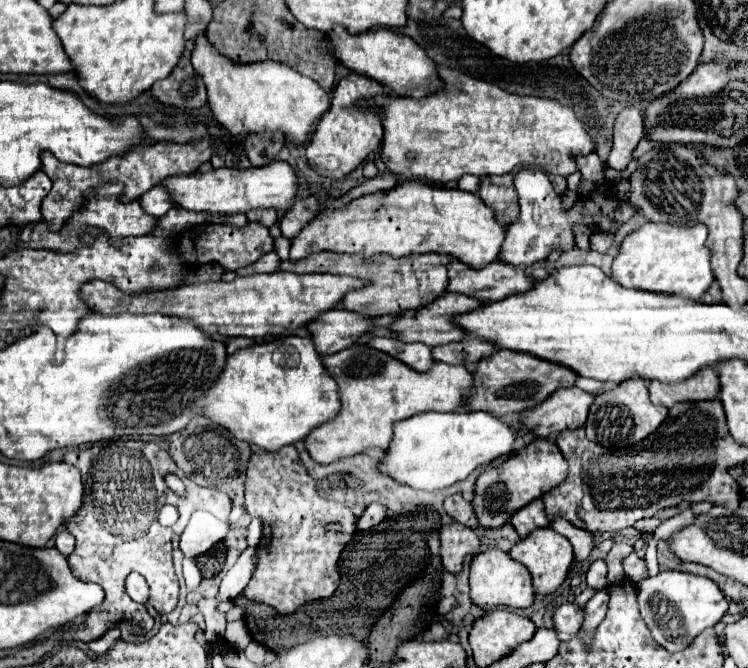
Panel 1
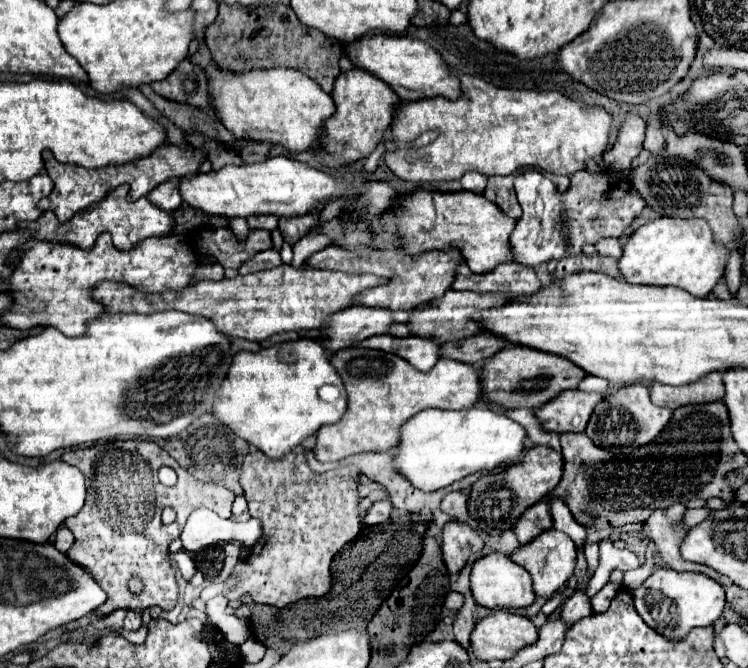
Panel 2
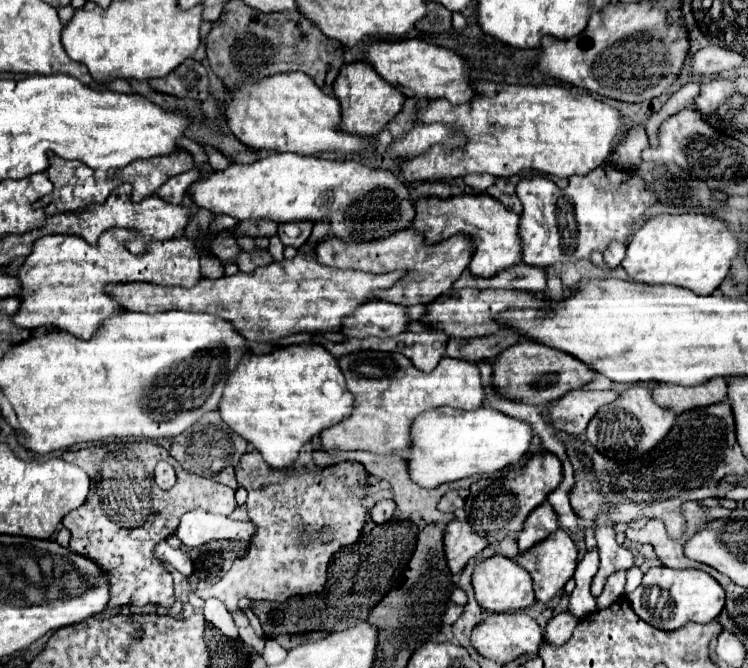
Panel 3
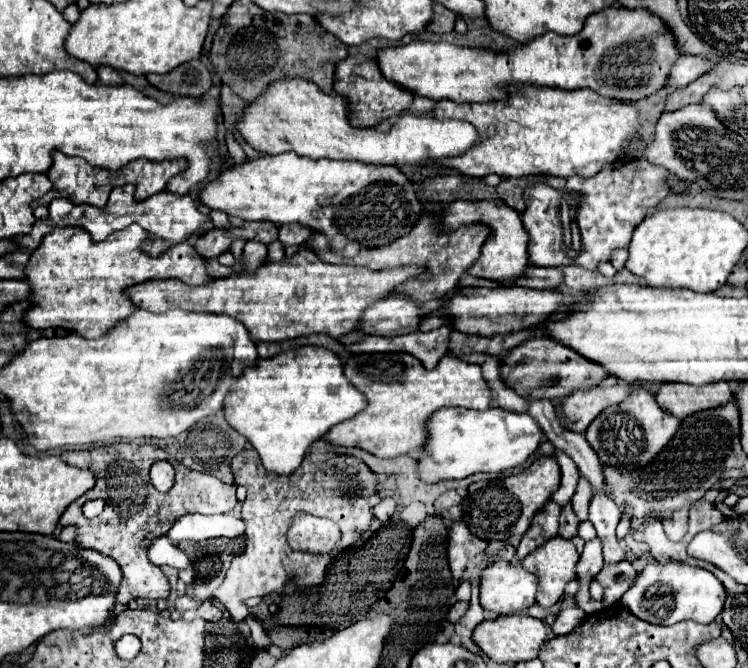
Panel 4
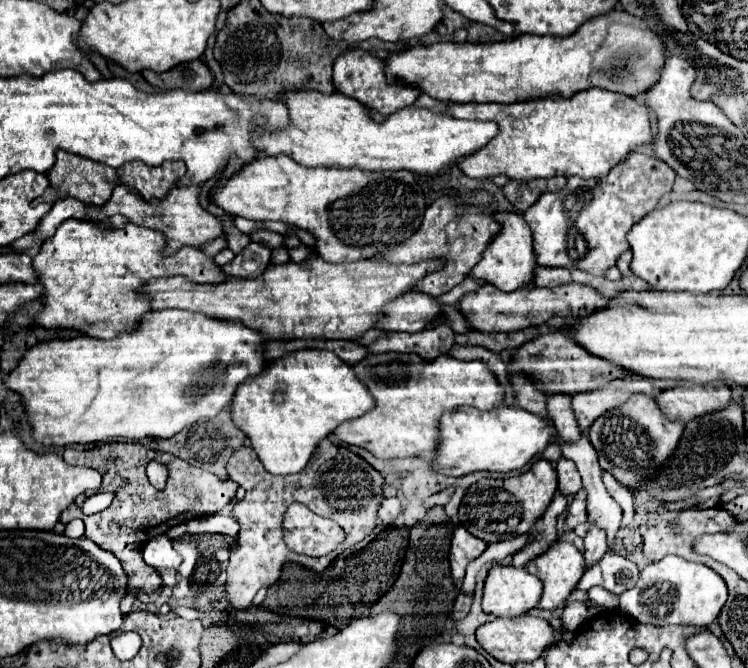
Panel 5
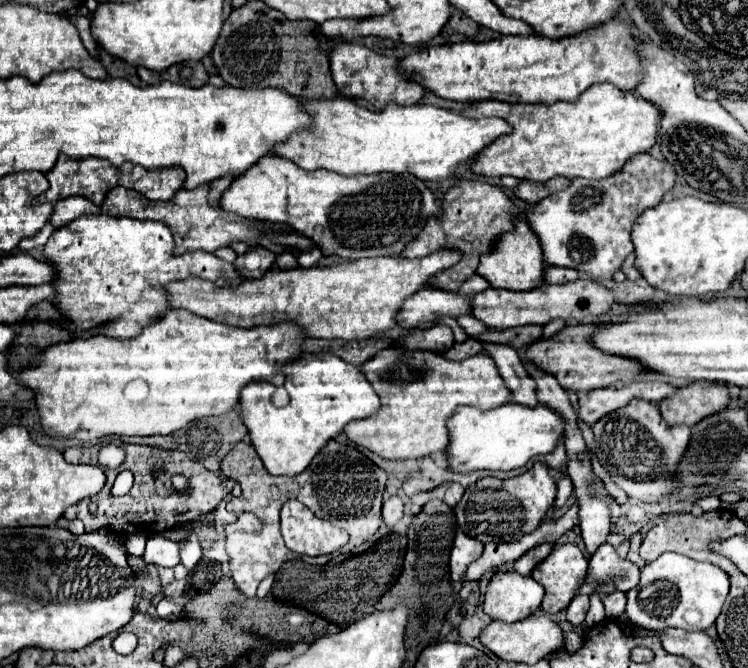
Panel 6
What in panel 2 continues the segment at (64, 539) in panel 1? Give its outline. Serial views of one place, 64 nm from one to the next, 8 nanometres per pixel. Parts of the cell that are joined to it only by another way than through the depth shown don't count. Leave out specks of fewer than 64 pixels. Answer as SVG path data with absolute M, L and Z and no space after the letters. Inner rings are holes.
M60 528L58 530L58 534L56 534L56 542L54 542L54 546L56 548L60 548L60 552L68 552L70 550L70 546L74 544L74 536L66 530L66 528Z

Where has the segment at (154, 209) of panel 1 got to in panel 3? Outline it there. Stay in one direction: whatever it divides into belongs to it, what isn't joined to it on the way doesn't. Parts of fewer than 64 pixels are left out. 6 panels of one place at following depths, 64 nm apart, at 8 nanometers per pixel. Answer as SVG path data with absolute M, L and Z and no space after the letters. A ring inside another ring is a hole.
M196 166L196 168L192 168L190 172L184 172L184 174L180 174L180 176L174 176L174 178L170 178L166 184L162 184L160 188L158 188L158 198L162 198L162 200L166 200L166 202L170 202L170 204L180 204L182 202L182 198L184 198L184 192L186 192L186 188L190 186L190 184L194 184L196 180L200 180L200 168Z

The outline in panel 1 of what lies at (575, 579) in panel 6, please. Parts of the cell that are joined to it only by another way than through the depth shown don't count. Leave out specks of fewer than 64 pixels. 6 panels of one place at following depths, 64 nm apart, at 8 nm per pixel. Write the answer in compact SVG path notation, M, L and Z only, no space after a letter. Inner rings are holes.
M550 526L548 528L540 528L540 530L534 530L530 532L526 538L518 540L512 550L510 550L510 556L524 564L530 574L532 574L532 580L534 580L534 592L536 594L552 594L566 578L568 570L570 570L570 564L574 560L574 554L572 554L572 546L570 542L560 536L556 530L552 530Z

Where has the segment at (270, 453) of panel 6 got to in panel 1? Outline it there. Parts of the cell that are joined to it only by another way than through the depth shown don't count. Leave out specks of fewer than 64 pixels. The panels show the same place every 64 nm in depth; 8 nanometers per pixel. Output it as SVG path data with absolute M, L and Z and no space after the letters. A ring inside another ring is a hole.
M288 336L276 342L262 342L240 348L234 354L228 354L226 366L218 376L220 378L214 382L214 386L208 390L208 396L204 398L202 414L214 424L232 432L238 440L252 442L268 452L276 452L282 446L304 440L308 432L312 432L326 420L332 420L340 410L338 384L328 376L320 354L316 352L308 336Z

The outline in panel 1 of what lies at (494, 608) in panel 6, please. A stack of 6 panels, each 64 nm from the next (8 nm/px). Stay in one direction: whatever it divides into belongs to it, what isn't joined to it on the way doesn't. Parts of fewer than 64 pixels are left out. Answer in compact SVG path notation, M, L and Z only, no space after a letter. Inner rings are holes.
M488 548L480 554L476 554L470 562L470 598L476 606L484 610L494 610L498 606L508 608L528 608L534 602L534 590L532 590L532 576L528 568L508 556L508 552L502 552L500 548Z

